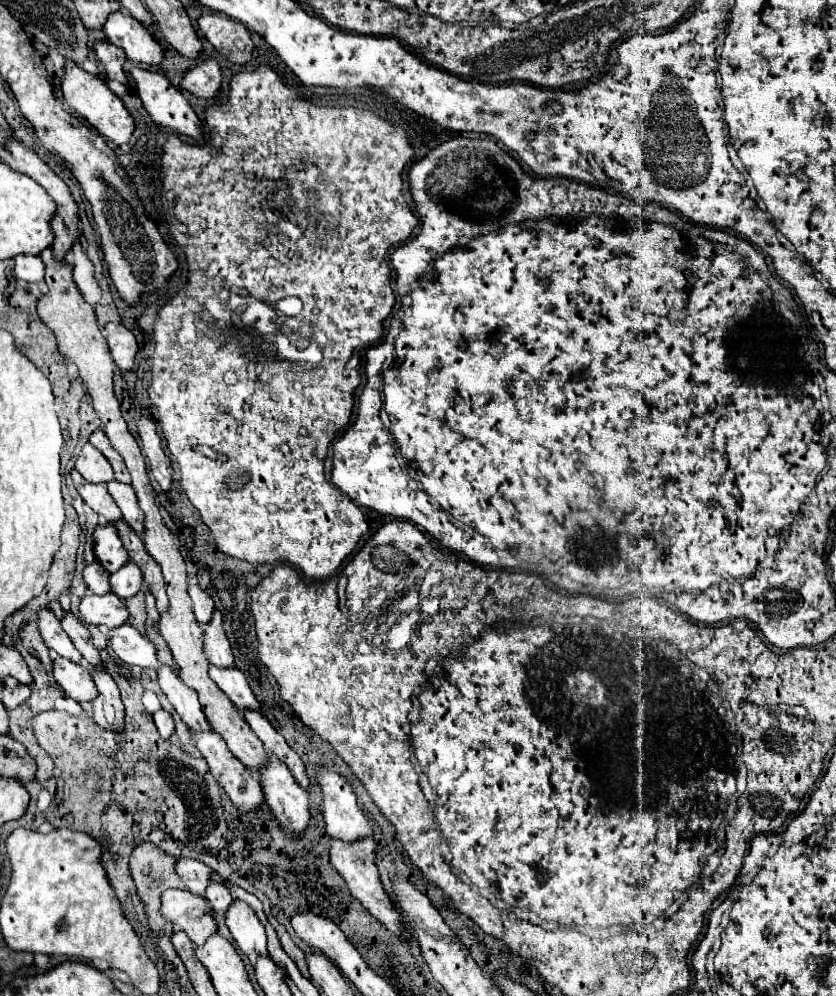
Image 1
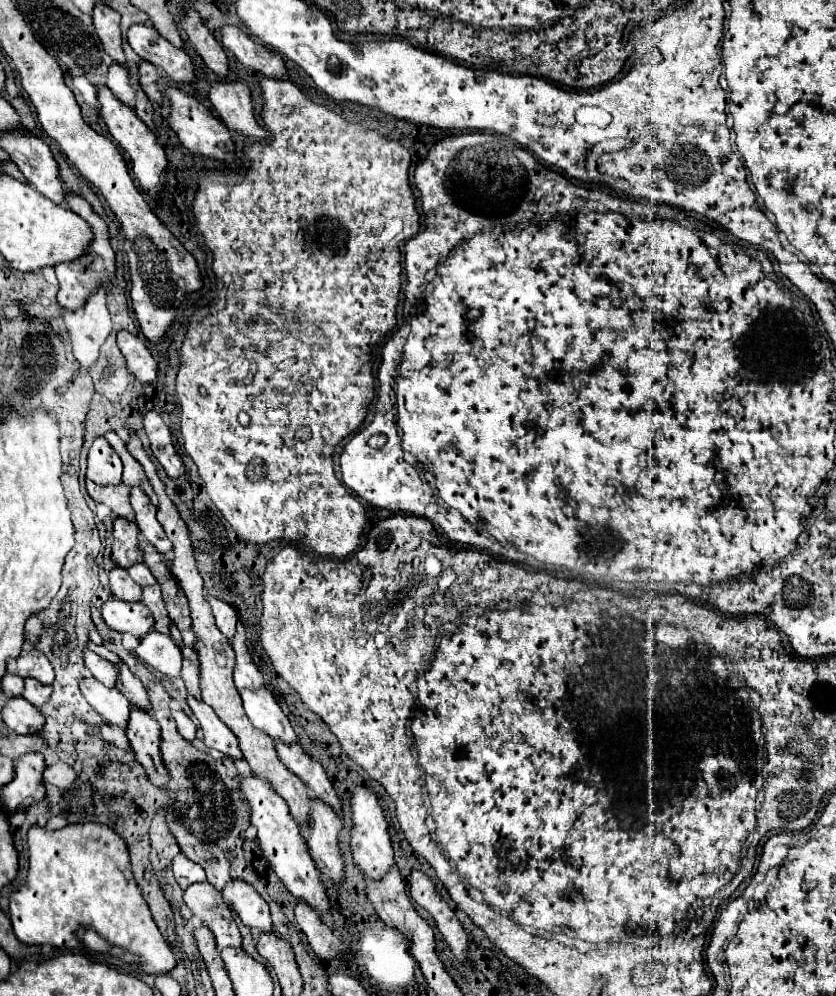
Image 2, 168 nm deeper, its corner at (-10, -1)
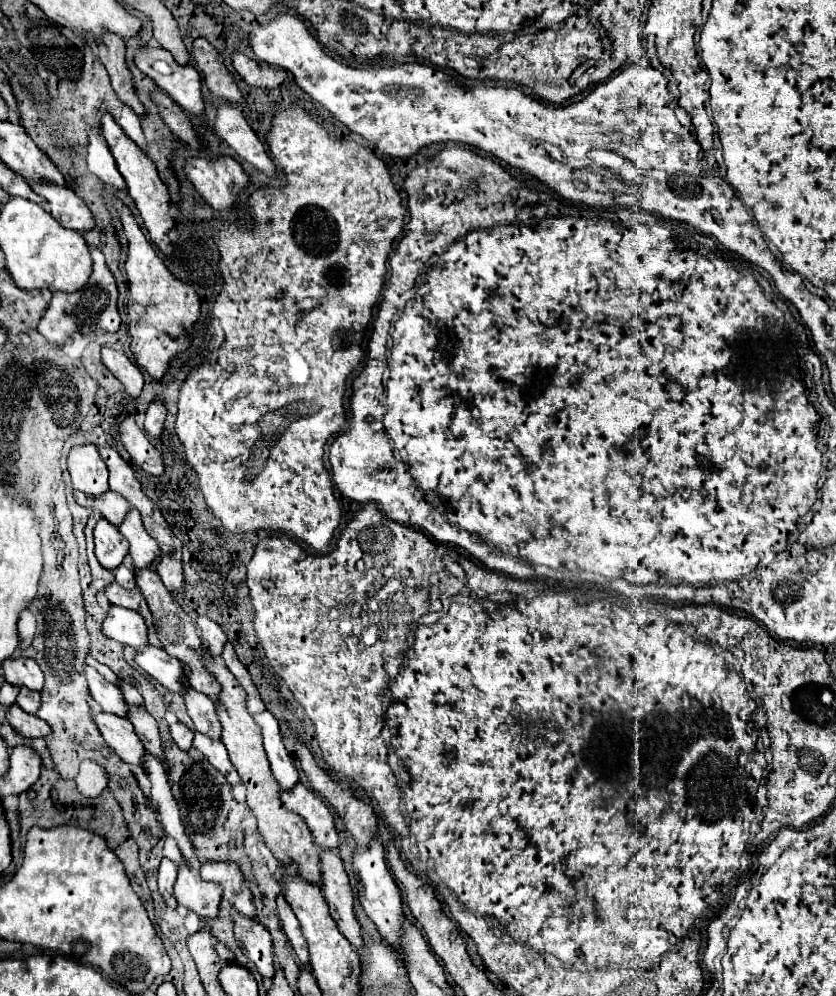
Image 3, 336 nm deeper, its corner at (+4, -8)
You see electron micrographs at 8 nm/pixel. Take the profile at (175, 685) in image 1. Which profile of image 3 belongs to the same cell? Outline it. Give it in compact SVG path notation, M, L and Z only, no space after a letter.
M196 732L196 734L194 734L194 748L200 750L200 752L206 756L206 760L208 760L216 770L220 770L220 772L226 776L226 780L228 780L230 786L242 784L242 780L240 780L238 772L234 770L234 766L232 766L230 758L228 758L228 752L226 752L226 748L224 748L222 742L212 740L212 738L206 738L204 734Z

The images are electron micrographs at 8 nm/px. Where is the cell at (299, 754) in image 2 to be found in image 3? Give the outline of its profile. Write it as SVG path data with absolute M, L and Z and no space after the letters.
M302 782L294 790L282 792L282 804L296 812L308 826L320 850L338 850L338 834L328 804Z

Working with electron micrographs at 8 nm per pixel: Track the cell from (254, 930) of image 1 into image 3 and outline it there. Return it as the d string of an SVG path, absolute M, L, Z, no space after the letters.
M202 862L200 866L200 876L204 880L214 880L222 884L224 888L224 898L244 916L254 918L256 916L256 906L254 906L254 896L252 890L246 884L244 874L234 862Z

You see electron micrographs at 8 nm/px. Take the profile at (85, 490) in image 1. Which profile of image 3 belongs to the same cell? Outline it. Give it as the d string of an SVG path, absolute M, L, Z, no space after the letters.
M108 490L100 496L86 496L82 492L74 492L74 500L76 504L84 506L84 508L92 508L92 510L100 510L102 516L106 520L110 520L114 526L120 526L126 518L126 514L130 512L130 504L126 502L126 498L122 498L120 494Z

